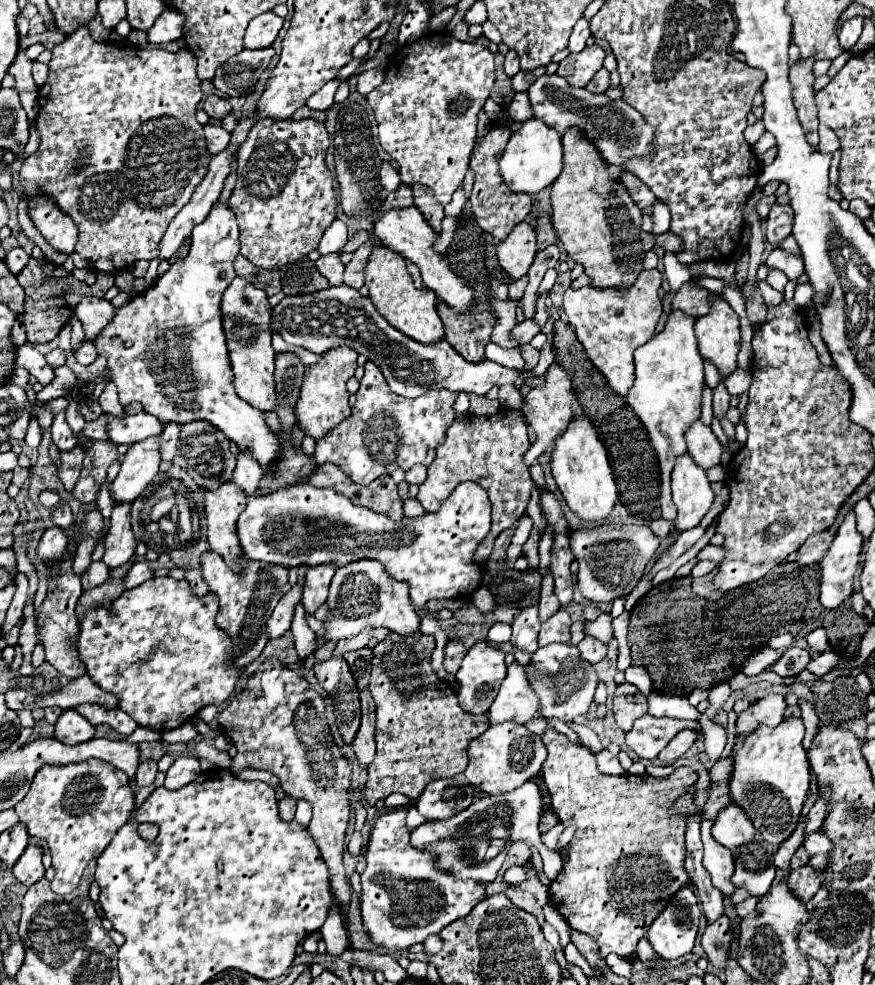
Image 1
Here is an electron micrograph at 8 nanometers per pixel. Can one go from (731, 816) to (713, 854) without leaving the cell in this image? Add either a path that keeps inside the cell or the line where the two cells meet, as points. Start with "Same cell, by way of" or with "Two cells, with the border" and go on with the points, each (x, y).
Two cells, with the border (715, 821), (711, 830), (712, 837), (732, 851), (734, 856), (734, 873)

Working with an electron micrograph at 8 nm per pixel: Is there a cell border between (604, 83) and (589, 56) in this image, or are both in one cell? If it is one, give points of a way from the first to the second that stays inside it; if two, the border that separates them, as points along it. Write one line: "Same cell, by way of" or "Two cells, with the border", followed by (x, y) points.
Two cells, with the border (586, 88), (586, 85), (588, 85), (590, 79), (592, 79), (592, 77), (594, 77), (594, 75), (603, 66)

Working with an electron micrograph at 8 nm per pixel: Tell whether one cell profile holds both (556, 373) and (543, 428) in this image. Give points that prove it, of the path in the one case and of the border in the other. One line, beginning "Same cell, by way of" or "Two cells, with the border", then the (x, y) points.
Same cell, by way of (561, 401)

